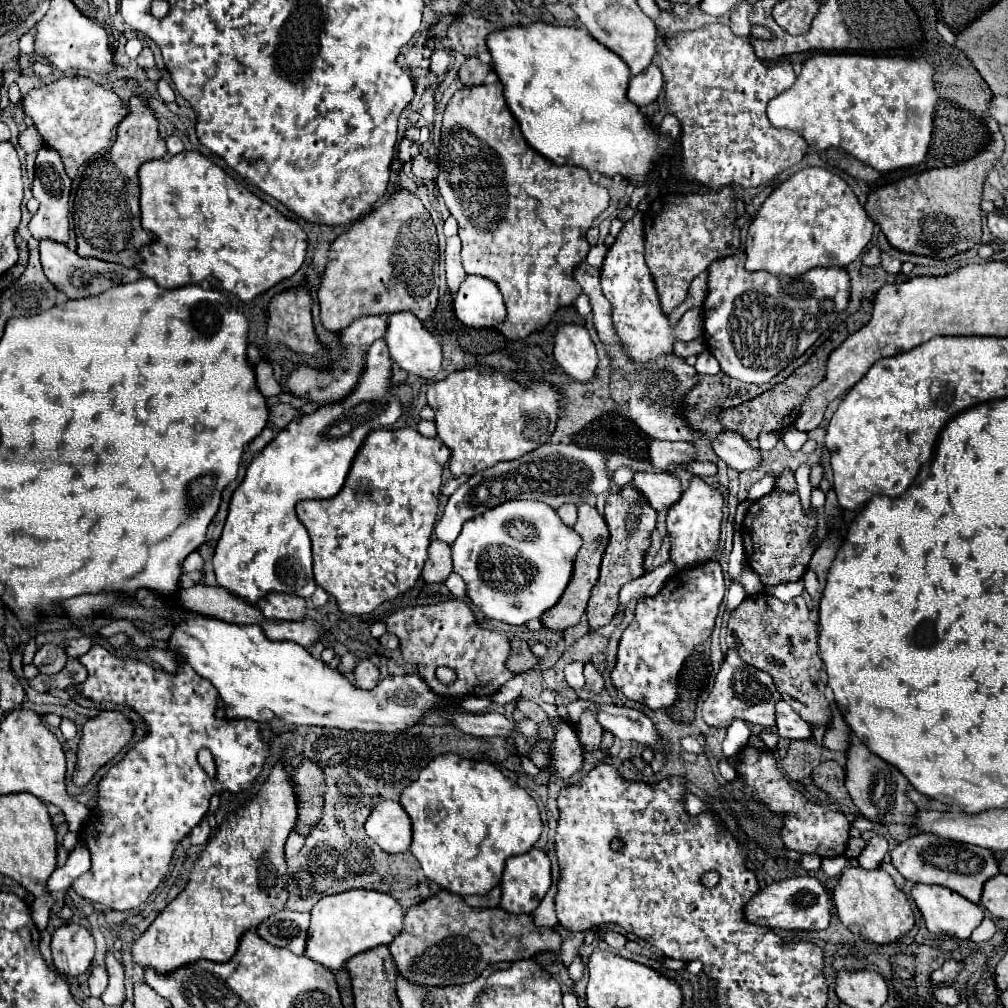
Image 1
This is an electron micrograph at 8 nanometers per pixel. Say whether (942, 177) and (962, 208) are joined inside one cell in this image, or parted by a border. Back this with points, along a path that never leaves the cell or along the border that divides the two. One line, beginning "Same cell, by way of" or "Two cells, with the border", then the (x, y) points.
Same cell, by way of (944, 197)

